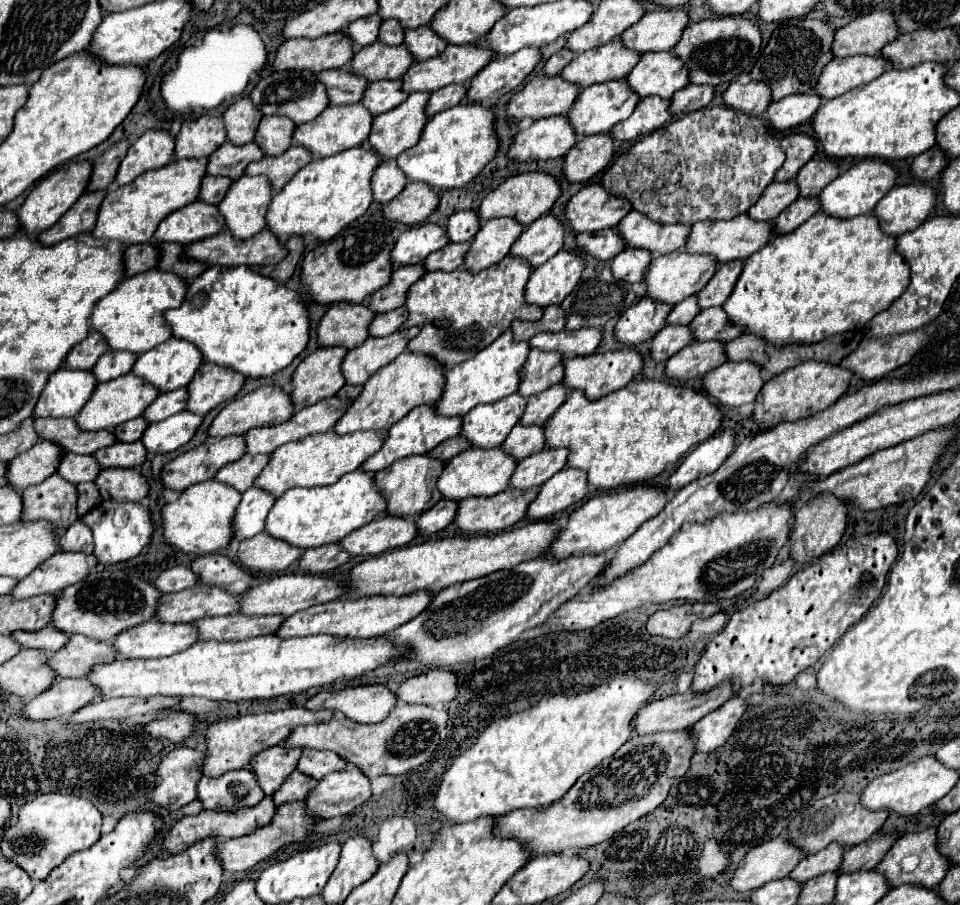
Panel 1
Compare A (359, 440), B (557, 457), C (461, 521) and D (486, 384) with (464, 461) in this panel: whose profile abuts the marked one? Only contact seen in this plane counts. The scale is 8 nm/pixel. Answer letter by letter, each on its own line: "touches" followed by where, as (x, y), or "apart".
A: apart
B: touches (511, 474)
C: touches (482, 496)
D: apart

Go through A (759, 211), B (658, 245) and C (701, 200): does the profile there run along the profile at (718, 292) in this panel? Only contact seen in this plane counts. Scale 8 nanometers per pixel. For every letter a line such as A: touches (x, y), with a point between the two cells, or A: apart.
A: apart
B: apart
C: apart

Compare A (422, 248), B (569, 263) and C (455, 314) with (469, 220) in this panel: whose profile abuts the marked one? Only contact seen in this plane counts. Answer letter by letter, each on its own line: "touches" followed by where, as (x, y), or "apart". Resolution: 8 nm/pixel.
A: touches (446, 234)
B: apart
C: apart

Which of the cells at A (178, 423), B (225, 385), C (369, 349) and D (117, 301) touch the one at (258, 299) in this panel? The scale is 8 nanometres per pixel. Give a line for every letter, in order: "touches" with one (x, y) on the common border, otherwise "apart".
A: apart
B: touches (226, 367)
C: apart
D: touches (172, 308)

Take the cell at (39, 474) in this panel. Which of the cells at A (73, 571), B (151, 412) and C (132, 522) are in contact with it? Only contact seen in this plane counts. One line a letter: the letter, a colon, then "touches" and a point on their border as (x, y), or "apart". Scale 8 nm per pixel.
A: apart
B: apart
C: apart

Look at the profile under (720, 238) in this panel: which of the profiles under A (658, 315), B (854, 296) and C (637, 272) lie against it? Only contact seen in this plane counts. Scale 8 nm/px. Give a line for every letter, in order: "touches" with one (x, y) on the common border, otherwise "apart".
A: apart
B: touches (760, 248)
C: apart

